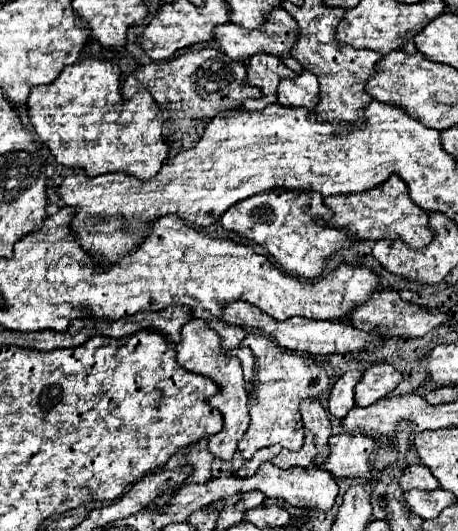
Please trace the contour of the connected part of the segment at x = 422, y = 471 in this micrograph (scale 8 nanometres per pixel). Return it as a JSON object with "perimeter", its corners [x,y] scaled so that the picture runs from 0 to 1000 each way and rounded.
{"perimeter":[[[891,876],[873,898],[873,917],[882,925],[891,921],[926,921],[926,925],[948,925],[961,917],[961,910],[952,906],[952,898],[939,891],[934,879],[926,876]]]}

